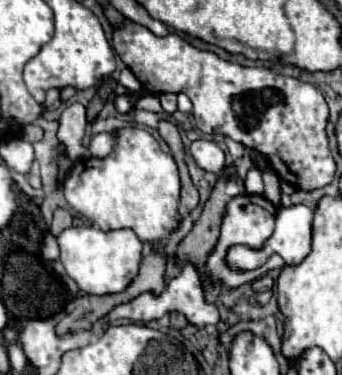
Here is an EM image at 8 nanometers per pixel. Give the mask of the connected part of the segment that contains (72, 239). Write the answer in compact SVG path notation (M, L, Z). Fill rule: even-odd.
M70 226L58 236L58 246L60 262L66 274L78 284L82 292L96 296L122 292L138 274L142 260L142 242L128 228L102 232L94 226Z

